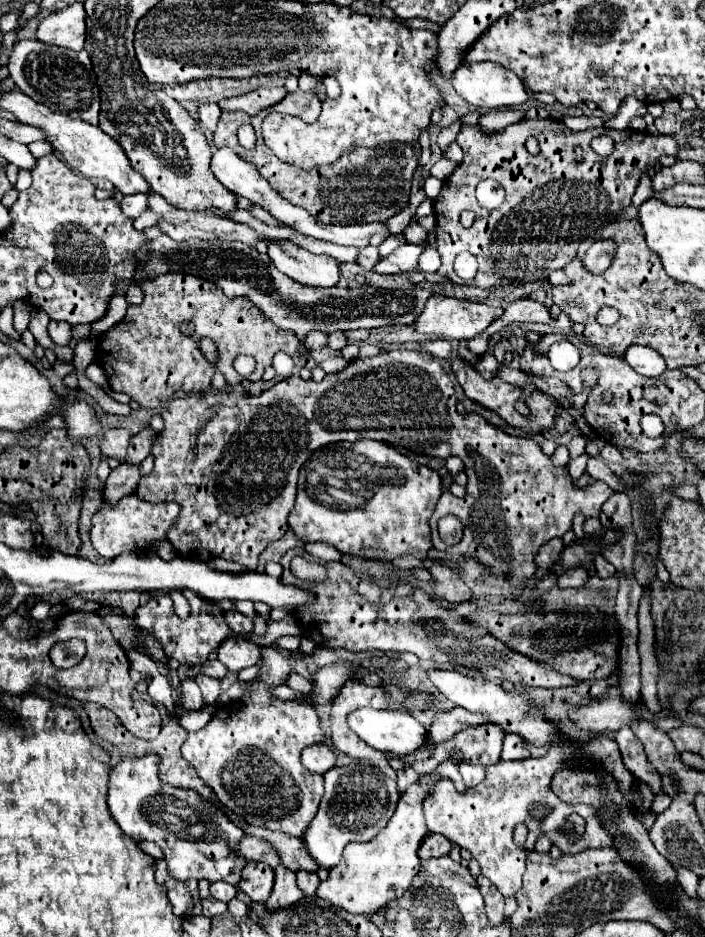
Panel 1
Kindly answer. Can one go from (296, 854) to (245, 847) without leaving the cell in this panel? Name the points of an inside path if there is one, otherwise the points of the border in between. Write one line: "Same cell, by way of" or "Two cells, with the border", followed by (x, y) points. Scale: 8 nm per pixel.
Two cells, with the border (245, 834), (268, 839), (270, 844), (273, 844), (275, 849), (277, 849), (277, 853), (281, 857), (281, 865)

